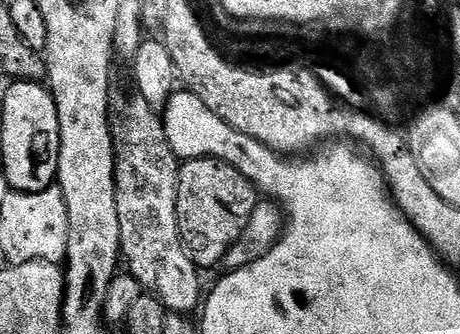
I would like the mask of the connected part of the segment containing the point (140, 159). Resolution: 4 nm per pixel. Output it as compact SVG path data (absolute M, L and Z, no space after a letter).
M133 95L130 101L114 100L111 105L111 128L113 150L117 156L115 183L117 184L117 206L119 207L119 235L121 236L121 257L129 264L128 272L141 284L146 294L158 297L169 313L193 315L203 301L201 277L197 264L185 253L179 235L177 218L177 171L179 159L167 143L167 131L162 114L147 103L140 95Z

